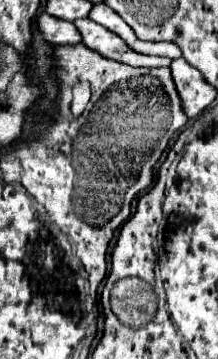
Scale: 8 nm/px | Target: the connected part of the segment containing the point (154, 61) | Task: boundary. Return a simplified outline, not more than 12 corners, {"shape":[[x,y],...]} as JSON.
{"shape":[[90,19],[74,21],[88,49],[132,67],[168,67],[166,57],[134,53]]}

